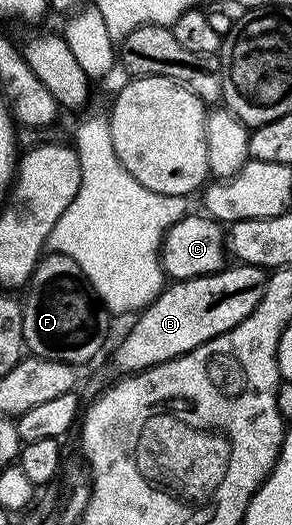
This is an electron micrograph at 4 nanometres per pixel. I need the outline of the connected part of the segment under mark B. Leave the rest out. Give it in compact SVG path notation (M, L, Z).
M230 265L211 275L179 279L163 286L162 292L142 308L135 318L139 319L119 341L114 351L115 369L122 375L137 375L228 333L260 305L267 278L261 267Z

